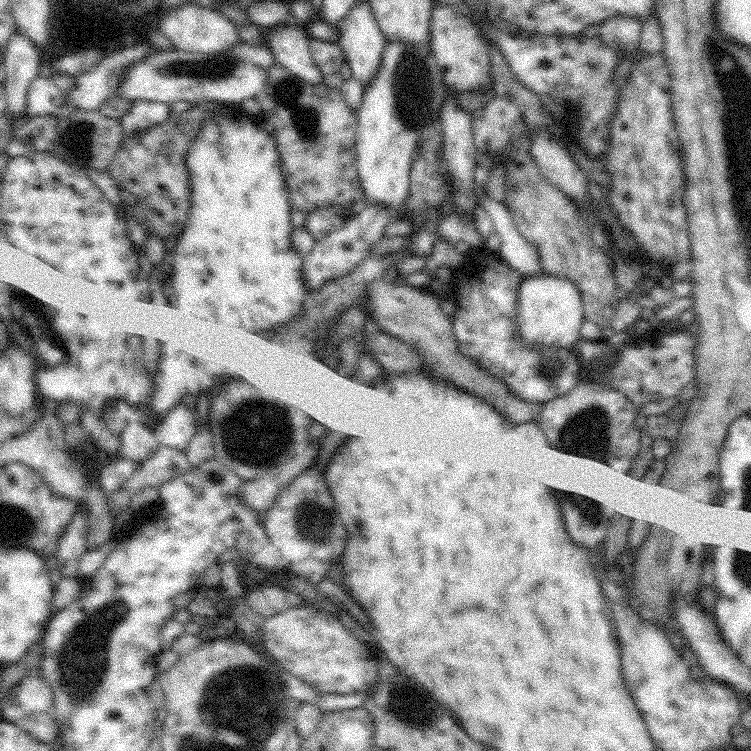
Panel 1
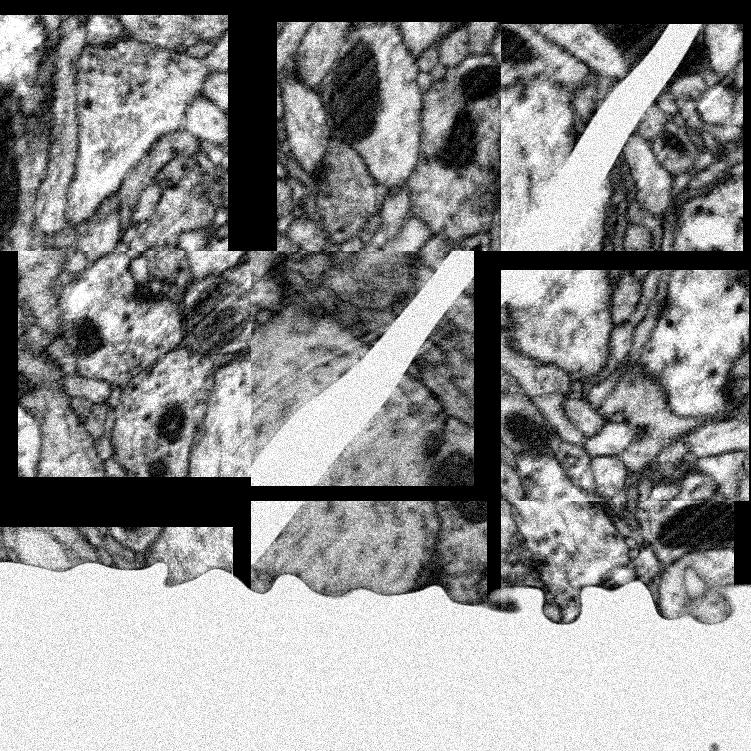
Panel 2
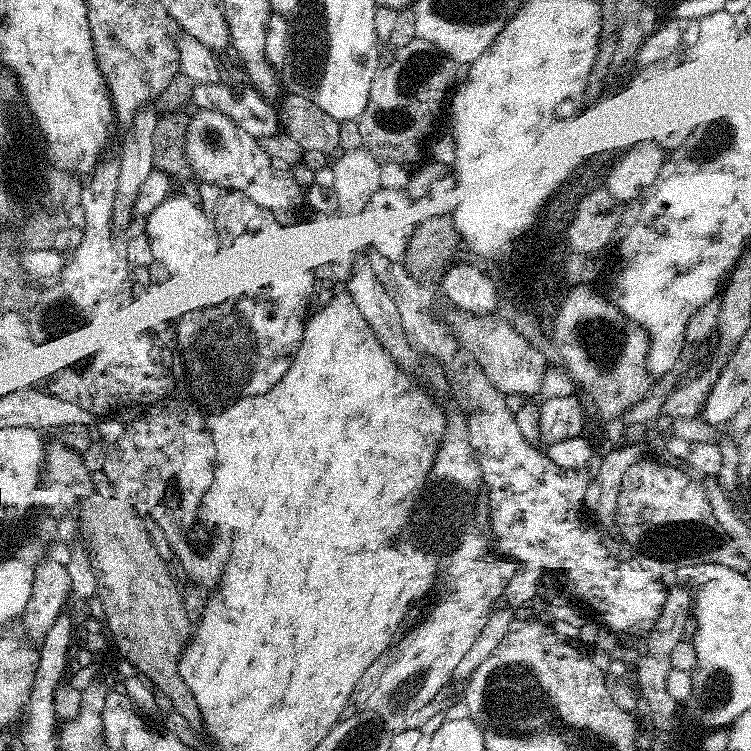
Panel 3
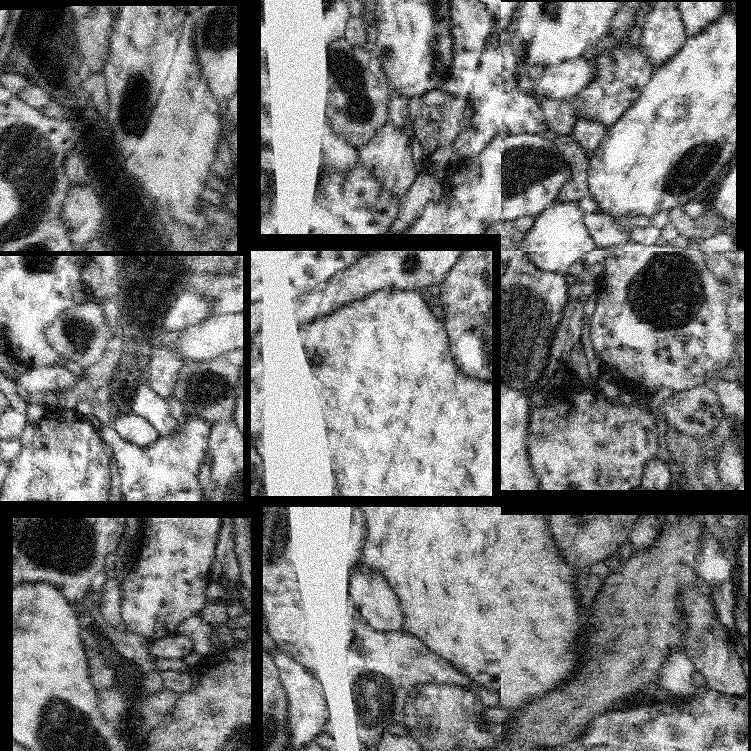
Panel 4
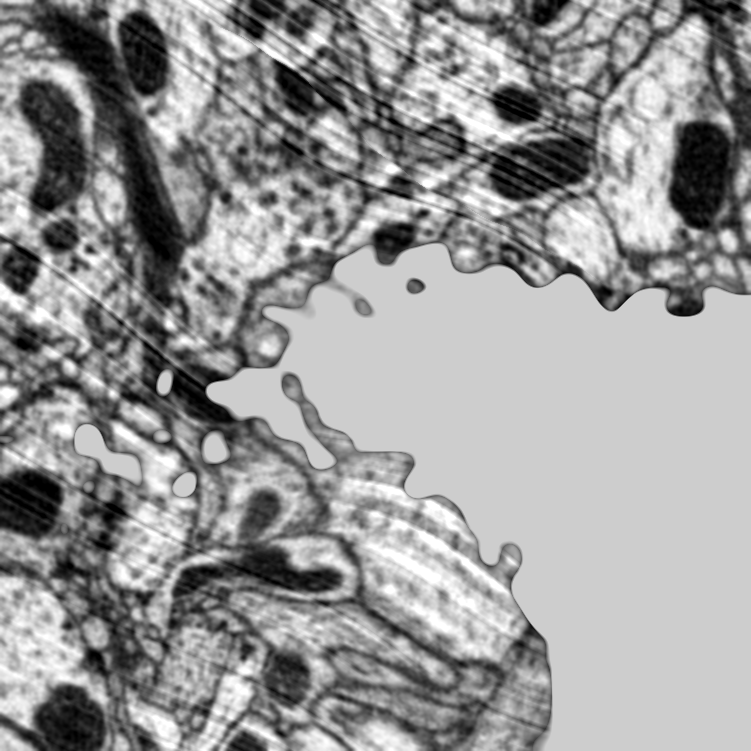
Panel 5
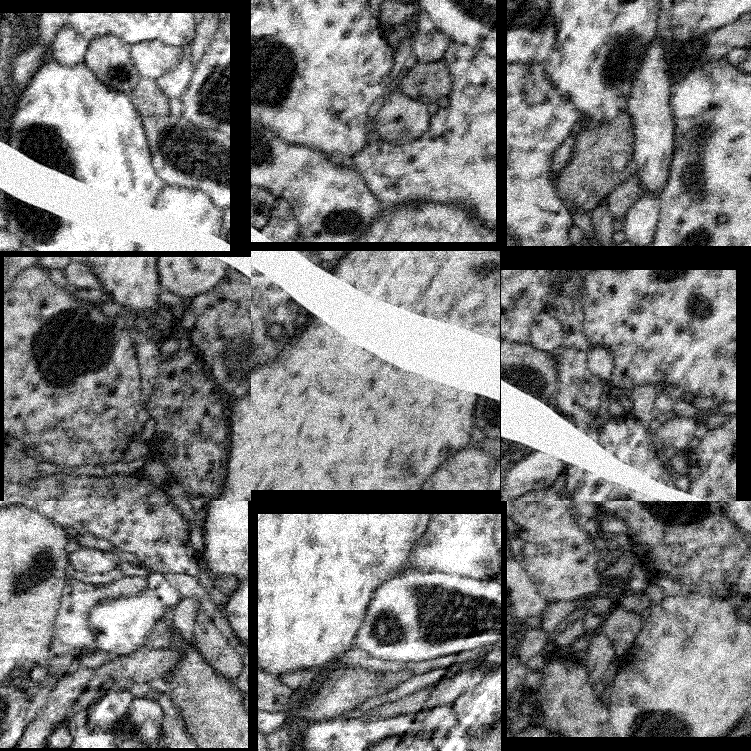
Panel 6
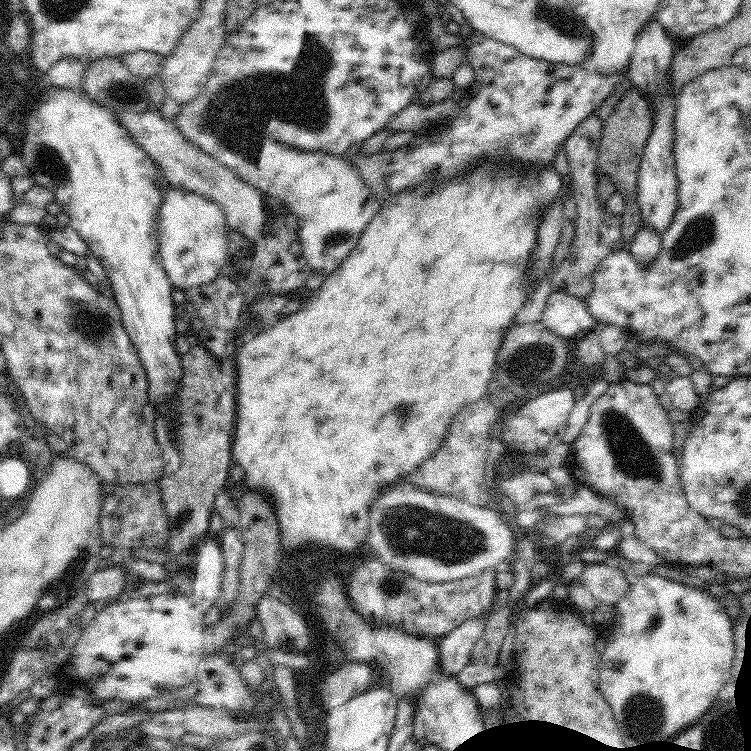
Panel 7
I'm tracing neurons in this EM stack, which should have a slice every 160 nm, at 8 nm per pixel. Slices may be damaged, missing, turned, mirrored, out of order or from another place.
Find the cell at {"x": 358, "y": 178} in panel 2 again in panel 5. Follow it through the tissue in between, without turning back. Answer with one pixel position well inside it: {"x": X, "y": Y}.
{"x": 443, "y": 140}

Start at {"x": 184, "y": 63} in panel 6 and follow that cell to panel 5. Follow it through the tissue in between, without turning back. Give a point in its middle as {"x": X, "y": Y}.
{"x": 582, "y": 103}

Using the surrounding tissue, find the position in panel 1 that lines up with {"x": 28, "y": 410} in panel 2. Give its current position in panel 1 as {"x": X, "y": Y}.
{"x": 736, "y": 416}

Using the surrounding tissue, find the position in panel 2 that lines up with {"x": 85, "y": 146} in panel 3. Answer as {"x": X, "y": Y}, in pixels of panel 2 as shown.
{"x": 64, "y": 185}

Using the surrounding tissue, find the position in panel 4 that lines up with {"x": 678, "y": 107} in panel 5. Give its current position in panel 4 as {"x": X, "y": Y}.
{"x": 695, "y": 120}

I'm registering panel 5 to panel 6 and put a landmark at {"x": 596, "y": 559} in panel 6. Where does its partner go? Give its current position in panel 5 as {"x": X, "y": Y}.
{"x": 113, "y": 552}

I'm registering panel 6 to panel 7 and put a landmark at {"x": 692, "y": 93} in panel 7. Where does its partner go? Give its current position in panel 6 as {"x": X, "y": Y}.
{"x": 684, "y": 96}

